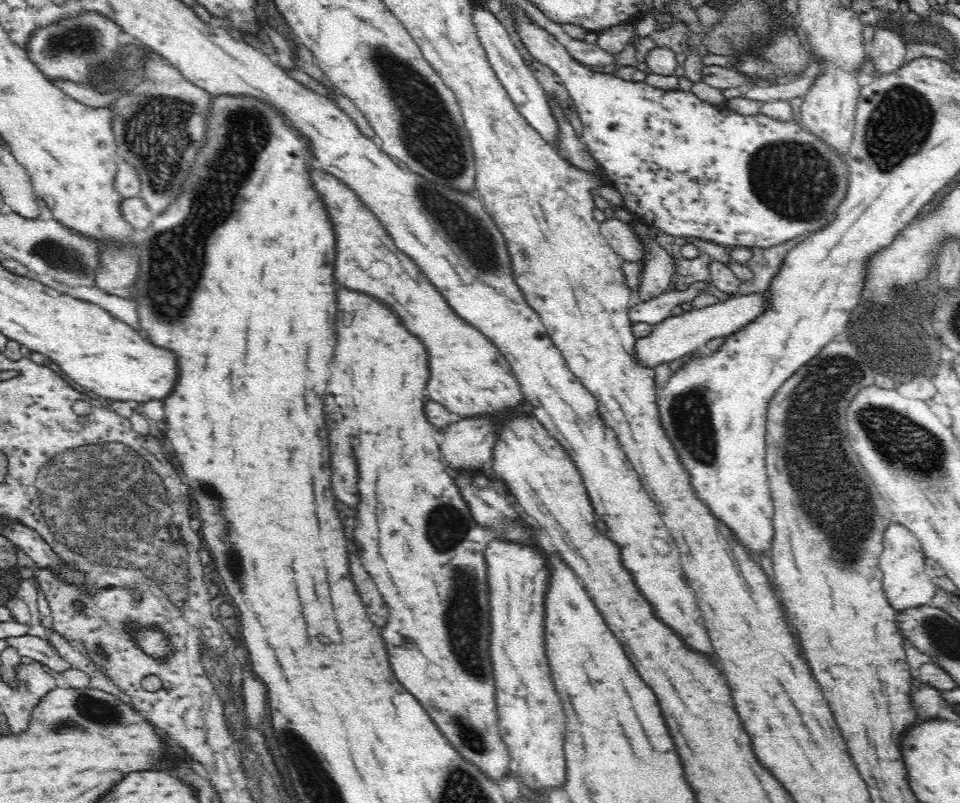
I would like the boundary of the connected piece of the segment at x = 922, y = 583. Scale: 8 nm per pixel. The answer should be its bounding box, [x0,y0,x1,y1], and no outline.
[878,524,938,611]

